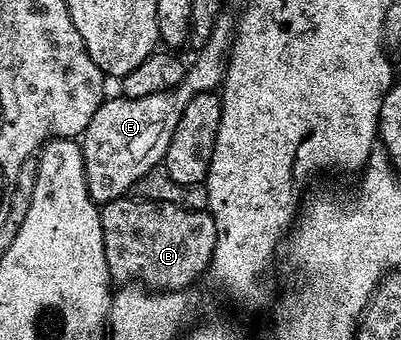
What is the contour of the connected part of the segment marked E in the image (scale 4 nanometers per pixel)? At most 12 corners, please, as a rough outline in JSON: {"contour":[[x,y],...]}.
{"contour":[[223,16],[172,90],[110,97],[79,152],[98,204],[164,159],[199,92],[216,91],[235,33]]}

